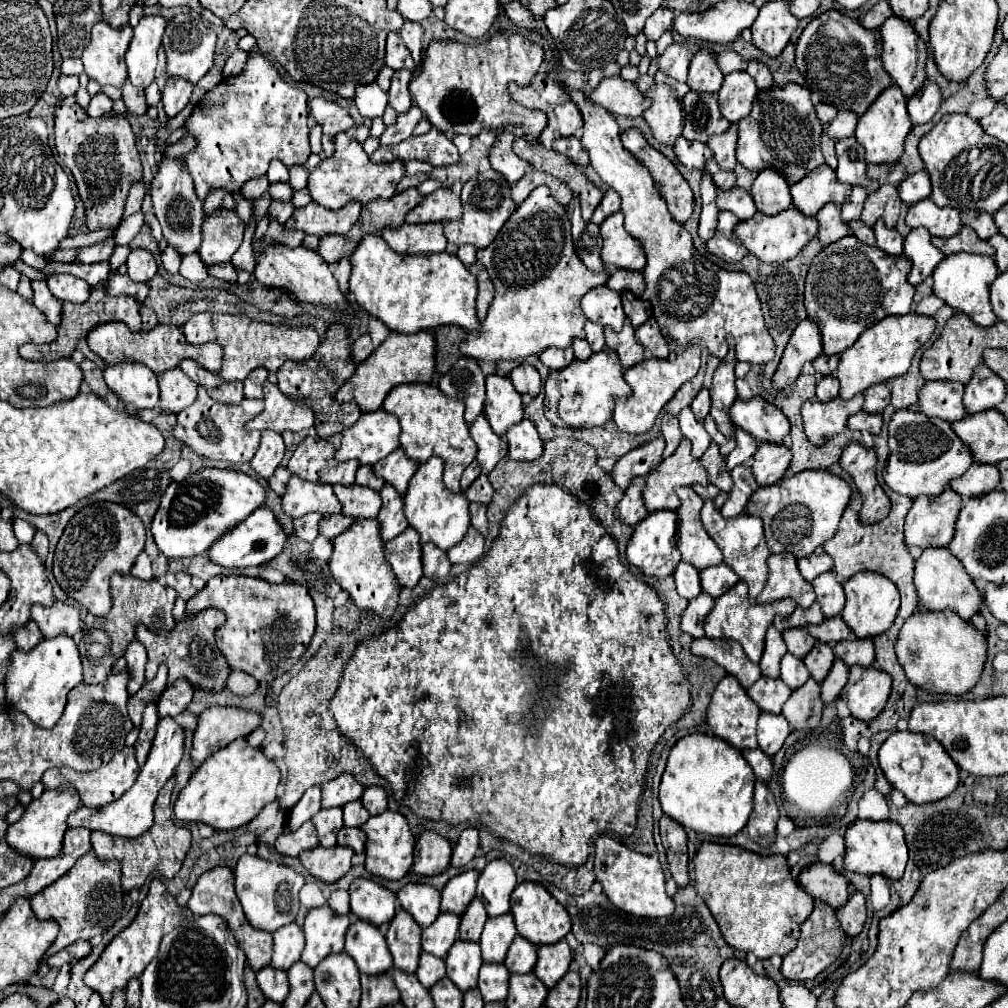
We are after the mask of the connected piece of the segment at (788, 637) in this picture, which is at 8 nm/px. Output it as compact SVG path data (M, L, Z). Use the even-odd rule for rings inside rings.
M792 627L792 629L786 629L782 631L782 637L788 645L788 651L792 655L796 655L798 659L802 659L818 641L808 633L806 627Z

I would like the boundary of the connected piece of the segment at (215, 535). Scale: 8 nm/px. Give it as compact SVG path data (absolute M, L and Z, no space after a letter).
M206 467L192 473L184 483L172 481L162 495L152 521L152 535L166 557L206 555L208 549L266 501L264 487L250 475L234 469Z

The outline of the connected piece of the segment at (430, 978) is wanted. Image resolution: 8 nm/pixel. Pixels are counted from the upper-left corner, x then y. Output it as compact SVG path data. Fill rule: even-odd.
M430 953L420 955L420 963L416 969L416 977L424 983L426 989L430 989L434 983L438 983L446 975L446 965L444 959L434 957Z

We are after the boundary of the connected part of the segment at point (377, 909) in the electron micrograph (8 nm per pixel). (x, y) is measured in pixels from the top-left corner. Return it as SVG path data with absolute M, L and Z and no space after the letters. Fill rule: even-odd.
M358 877L350 885L350 909L360 919L382 925L396 913L396 895L372 879Z

